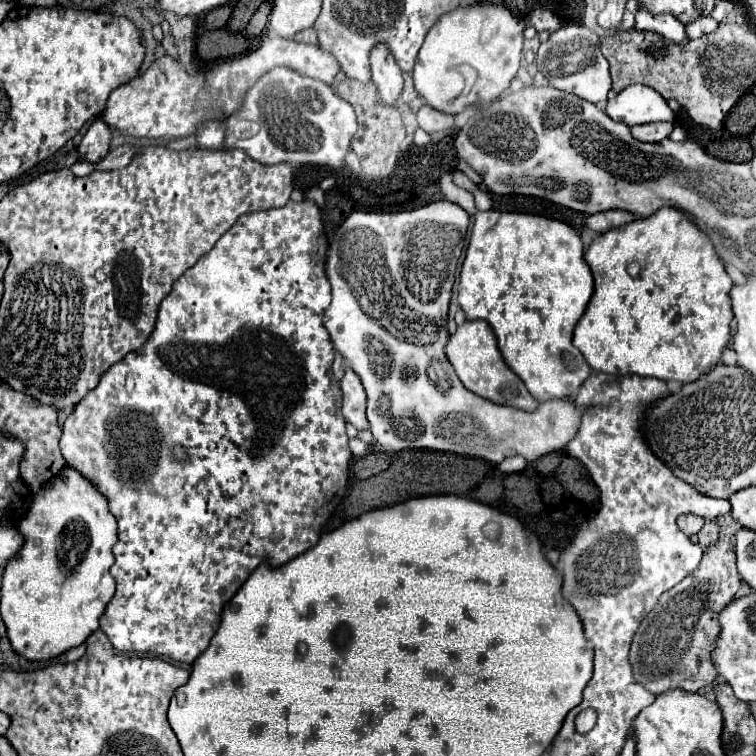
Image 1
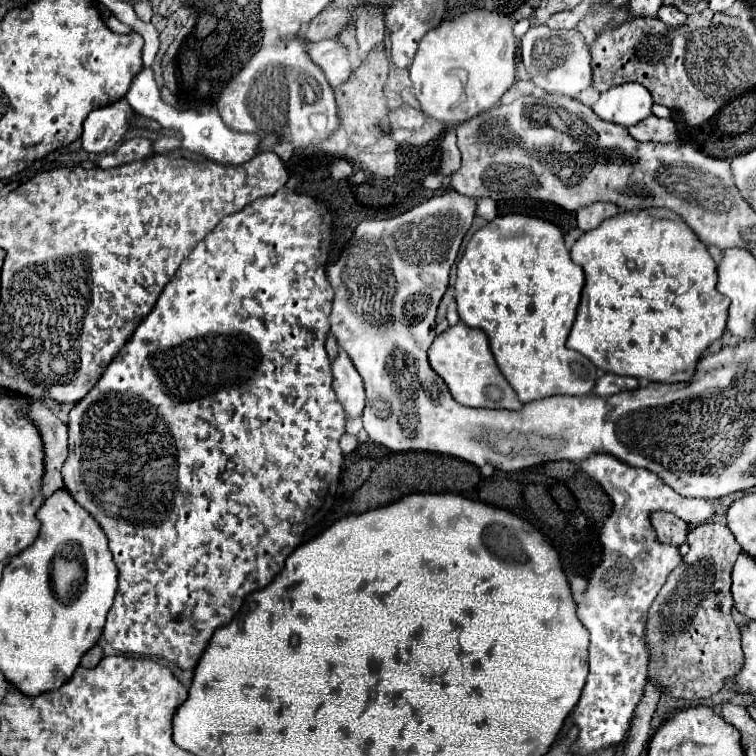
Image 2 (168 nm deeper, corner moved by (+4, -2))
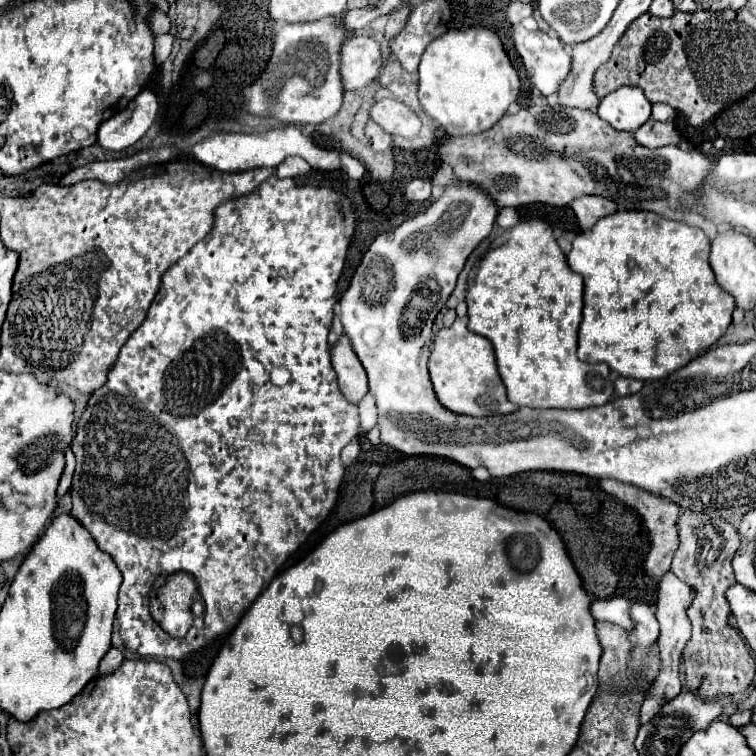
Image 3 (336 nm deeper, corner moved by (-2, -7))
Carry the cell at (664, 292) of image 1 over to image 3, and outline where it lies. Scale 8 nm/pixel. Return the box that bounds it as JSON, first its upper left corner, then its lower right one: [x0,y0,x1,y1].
[567,210,735,380]

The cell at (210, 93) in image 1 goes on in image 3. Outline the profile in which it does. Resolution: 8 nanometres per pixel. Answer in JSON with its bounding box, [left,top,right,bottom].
[341,36,383,90]

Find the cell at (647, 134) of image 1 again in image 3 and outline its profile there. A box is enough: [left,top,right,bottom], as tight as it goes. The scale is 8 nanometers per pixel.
[635,118,681,148]

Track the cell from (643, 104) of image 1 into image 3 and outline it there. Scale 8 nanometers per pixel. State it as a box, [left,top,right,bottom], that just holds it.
[597,86,651,132]

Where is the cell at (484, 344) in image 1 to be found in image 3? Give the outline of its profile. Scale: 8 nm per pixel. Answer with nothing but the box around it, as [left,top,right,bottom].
[429,318,517,416]

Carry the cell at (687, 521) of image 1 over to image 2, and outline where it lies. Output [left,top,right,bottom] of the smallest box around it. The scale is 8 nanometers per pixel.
[651,511,689,545]

